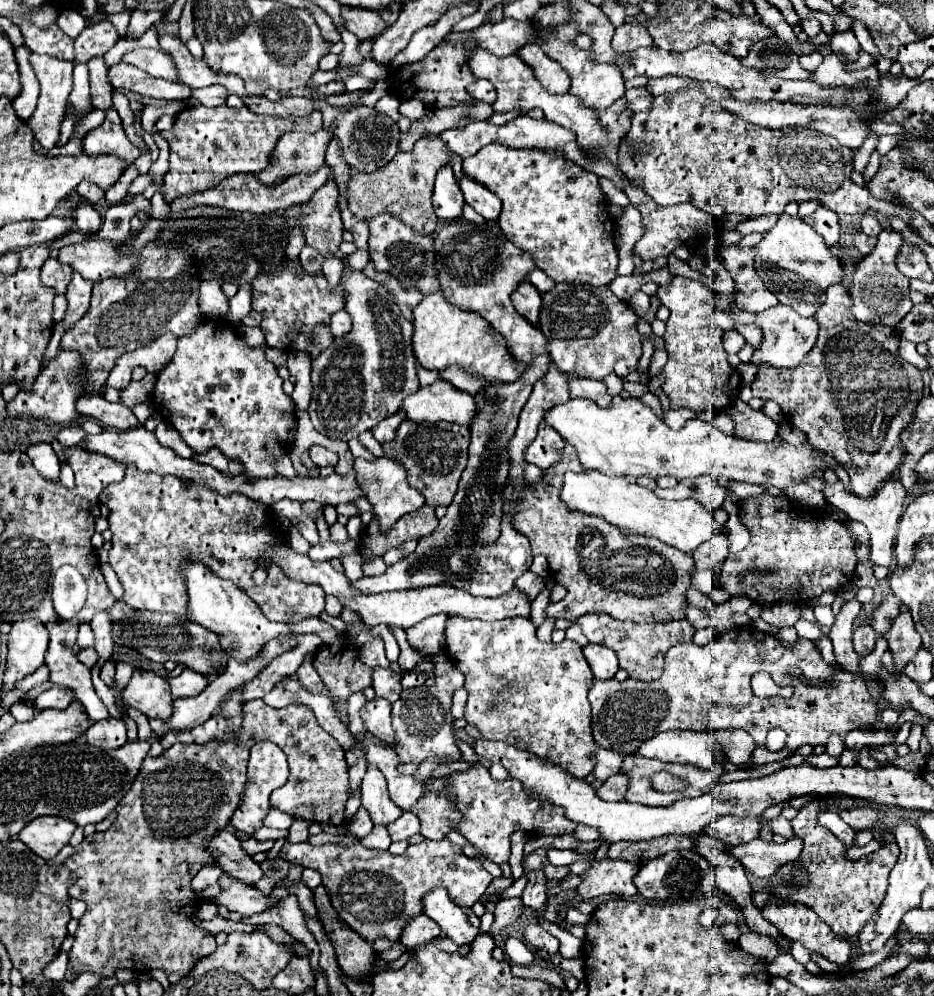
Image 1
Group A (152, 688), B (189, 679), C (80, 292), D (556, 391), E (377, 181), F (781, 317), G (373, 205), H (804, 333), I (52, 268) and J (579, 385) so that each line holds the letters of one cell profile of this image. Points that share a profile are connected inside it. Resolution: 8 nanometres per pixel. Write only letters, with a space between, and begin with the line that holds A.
A
B
C
D
E G
F H
I
J

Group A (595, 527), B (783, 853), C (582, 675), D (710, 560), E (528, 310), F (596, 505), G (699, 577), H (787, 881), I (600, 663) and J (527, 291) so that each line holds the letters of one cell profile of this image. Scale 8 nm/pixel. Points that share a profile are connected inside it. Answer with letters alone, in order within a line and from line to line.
A
B
C
D
E J
F
G
H
I

